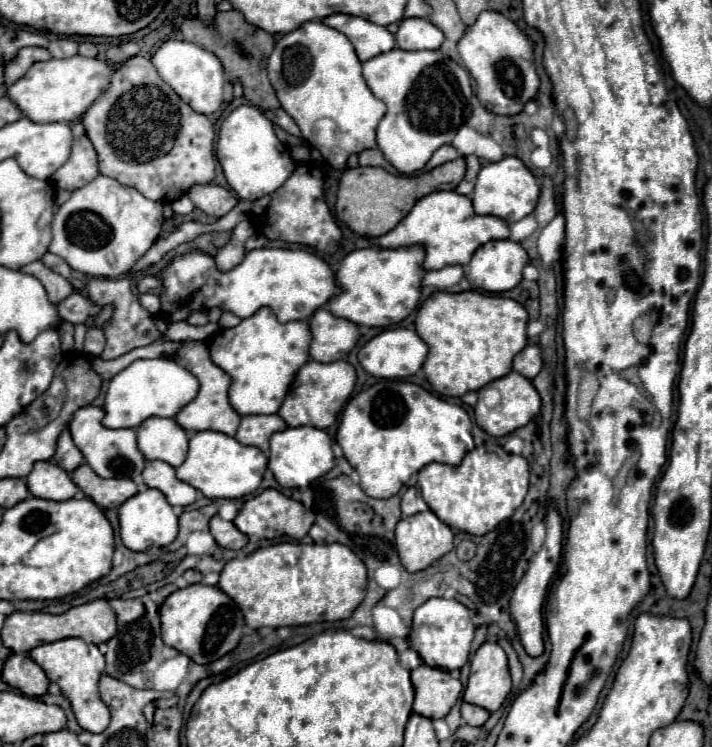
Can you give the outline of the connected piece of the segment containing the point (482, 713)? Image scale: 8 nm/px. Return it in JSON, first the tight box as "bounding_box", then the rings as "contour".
{"bounding_box":[462,703,490,727],"contour":[[[462,703],[462,717],[466,719],[468,725],[474,725],[474,727],[480,727],[486,723],[486,719],[490,717],[490,713],[484,709],[484,707],[478,707],[478,705],[472,705],[472,703]]]}

